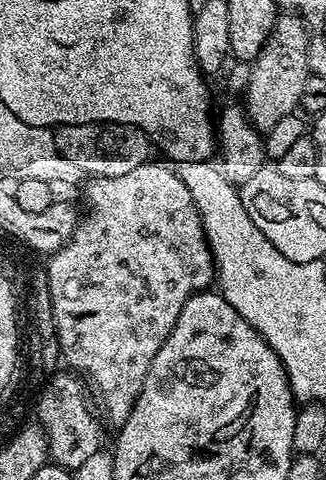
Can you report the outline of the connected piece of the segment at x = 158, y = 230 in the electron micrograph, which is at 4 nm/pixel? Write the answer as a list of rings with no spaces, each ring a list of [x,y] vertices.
[[[149,163],[142,167],[134,167],[134,171],[130,171],[127,175],[91,178],[83,186],[83,189],[85,188],[84,209],[82,205],[83,216],[79,218],[76,229],[72,232],[72,238],[57,253],[51,254],[46,261],[59,356],[64,365],[68,364],[65,366],[71,372],[83,378],[90,390],[91,400],[95,404],[96,401],[100,404],[101,410],[99,409],[99,412],[102,414],[103,420],[107,424],[109,421],[113,427],[119,427],[126,423],[126,419],[142,391],[144,380],[150,371],[150,363],[154,363],[154,355],[158,355],[158,351],[162,351],[162,343],[166,343],[170,331],[176,325],[176,320],[180,318],[180,312],[186,299],[190,299],[195,293],[205,292],[211,286],[208,284],[211,281],[213,284],[217,280],[216,263],[212,260],[212,249],[208,246],[208,239],[204,234],[204,223],[200,218],[200,211],[194,201],[194,195],[190,195],[186,183],[182,183],[182,179],[178,179],[175,168],[171,164],[163,164]]]

